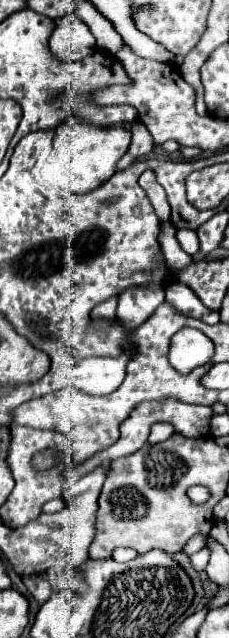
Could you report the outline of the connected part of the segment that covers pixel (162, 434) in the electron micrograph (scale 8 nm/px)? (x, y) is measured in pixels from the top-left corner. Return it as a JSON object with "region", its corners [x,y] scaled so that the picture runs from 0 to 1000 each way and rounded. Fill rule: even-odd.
{"region":[[[668,663],[659,669],[659,682],[651,682],[651,694],[686,694],[686,691],[721,691],[729,685],[747,685],[764,679],[747,663]]]}

